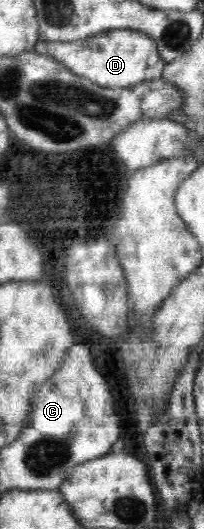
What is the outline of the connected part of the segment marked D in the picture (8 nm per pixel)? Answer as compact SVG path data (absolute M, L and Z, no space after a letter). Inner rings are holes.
M117 29L92 38L74 42L48 42L39 40L35 52L52 57L60 65L79 77L87 78L103 87L121 89L146 81L160 79L166 63L159 56L156 41L142 31Z

